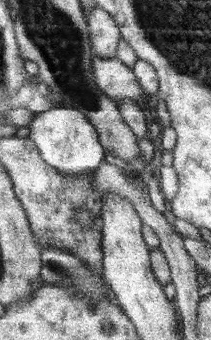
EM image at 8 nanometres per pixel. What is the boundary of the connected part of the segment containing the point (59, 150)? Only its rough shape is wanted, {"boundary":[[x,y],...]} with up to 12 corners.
{"boundary":[[75,108],[38,113],[31,138],[72,178],[105,160],[96,125]]}

